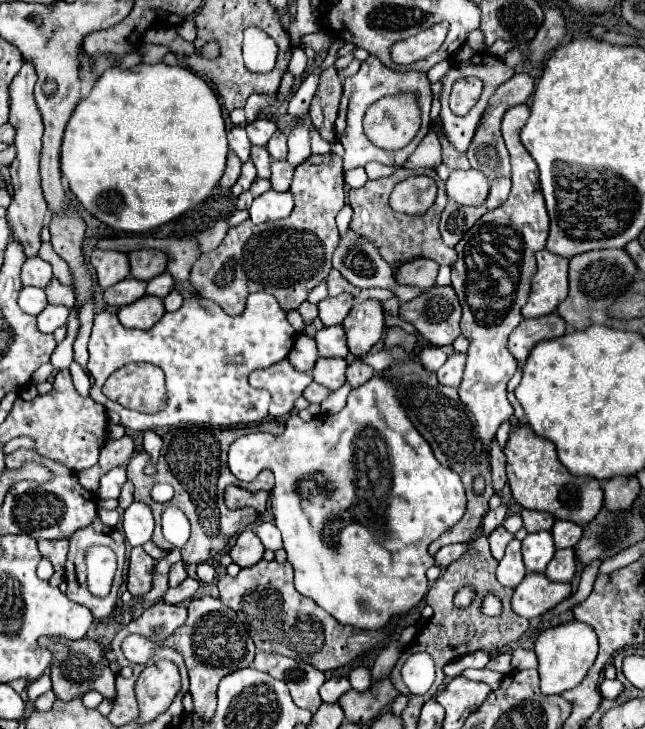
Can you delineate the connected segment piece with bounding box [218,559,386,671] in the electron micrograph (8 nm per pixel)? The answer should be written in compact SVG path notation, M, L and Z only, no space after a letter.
M258 561L252 567L240 569L236 577L224 575L218 581L220 601L236 611L246 621L246 629L258 651L280 653L292 659L314 665L320 671L332 671L350 663L356 655L368 651L384 639L386 631L352 631L352 627L338 625L322 607L306 599L294 589L290 563Z

